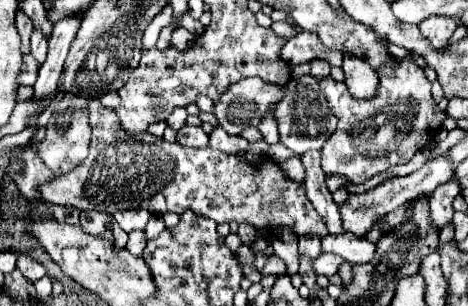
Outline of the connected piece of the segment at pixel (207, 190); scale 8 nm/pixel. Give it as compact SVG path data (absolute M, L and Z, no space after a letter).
M98 97L88 99L88 113L90 113L90 127L92 127L90 153L88 153L88 157L84 159L84 163L82 163L80 167L76 167L74 171L66 173L66 175L62 175L62 177L54 177L52 183L46 183L46 185L42 187L42 197L44 197L46 201L52 201L52 203L56 203L56 205L74 207L74 209L80 209L80 211L96 209L96 211L104 211L104 213L108 213L108 215L112 215L112 213L116 213L116 211L122 211L122 209L128 209L128 201L130 201L130 203L134 201L136 207L140 207L140 209L148 209L152 215L164 215L164 213L182 215L186 209L190 209L192 213L196 213L196 215L200 215L200 217L214 219L216 223L232 223L232 221L236 221L238 225L248 223L248 225L256 227L258 231L262 231L262 233L266 233L266 235L272 235L274 231L284 229L284 227L288 227L288 229L292 229L296 235L300 235L300 225L318 225L318 223L322 223L320 215L316 213L316 209L312 207L310 199L306 197L306 187L304 187L304 183L298 183L298 181L286 177L284 171L280 169L278 161L274 161L272 157L266 157L266 155L250 155L250 153L246 153L246 155L228 155L228 153L222 153L222 151L212 149L212 147L194 149L194 147L184 147L184 145L180 145L180 143L166 143L162 137L156 137L156 135L150 135L150 133L128 133L128 131L122 129L116 111L114 111L112 107L104 107Z

